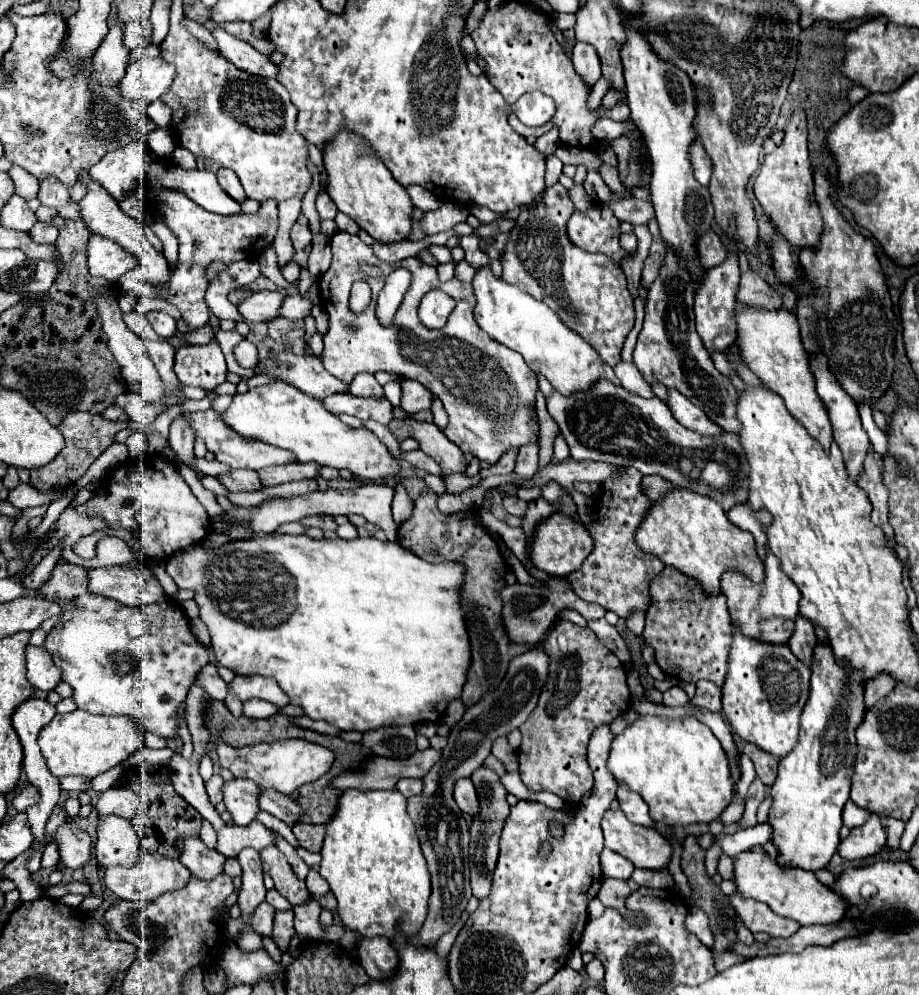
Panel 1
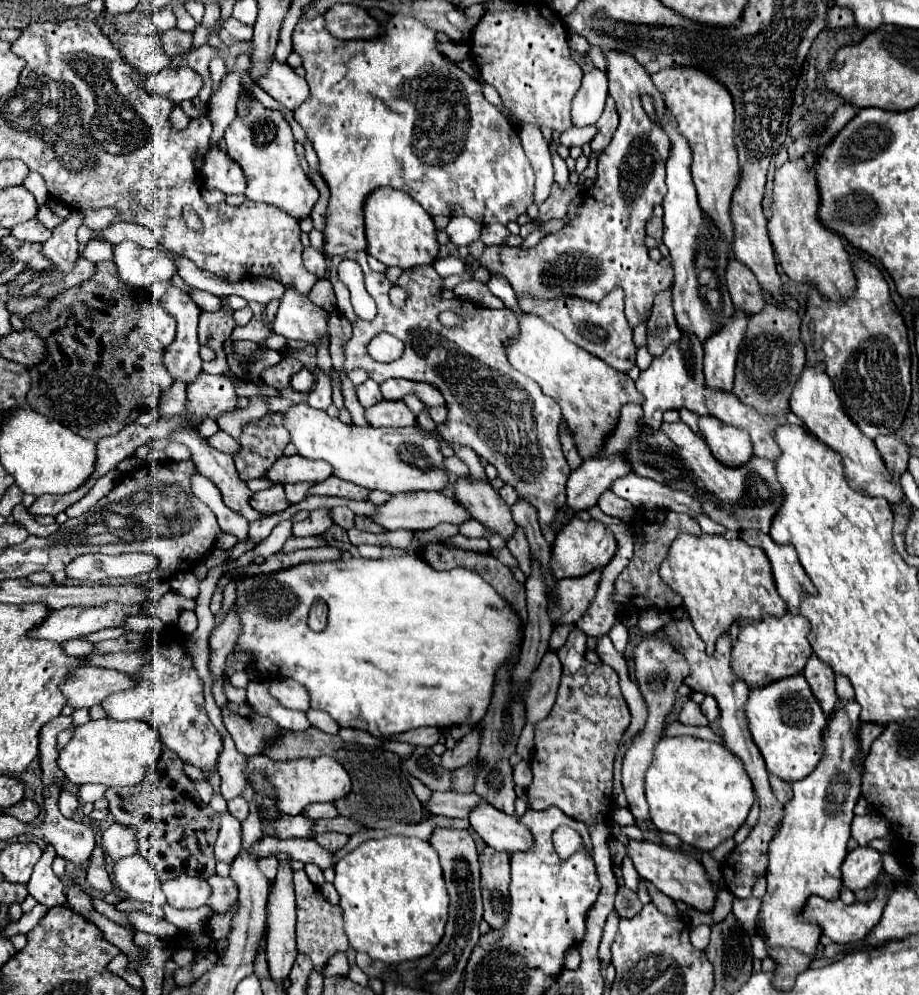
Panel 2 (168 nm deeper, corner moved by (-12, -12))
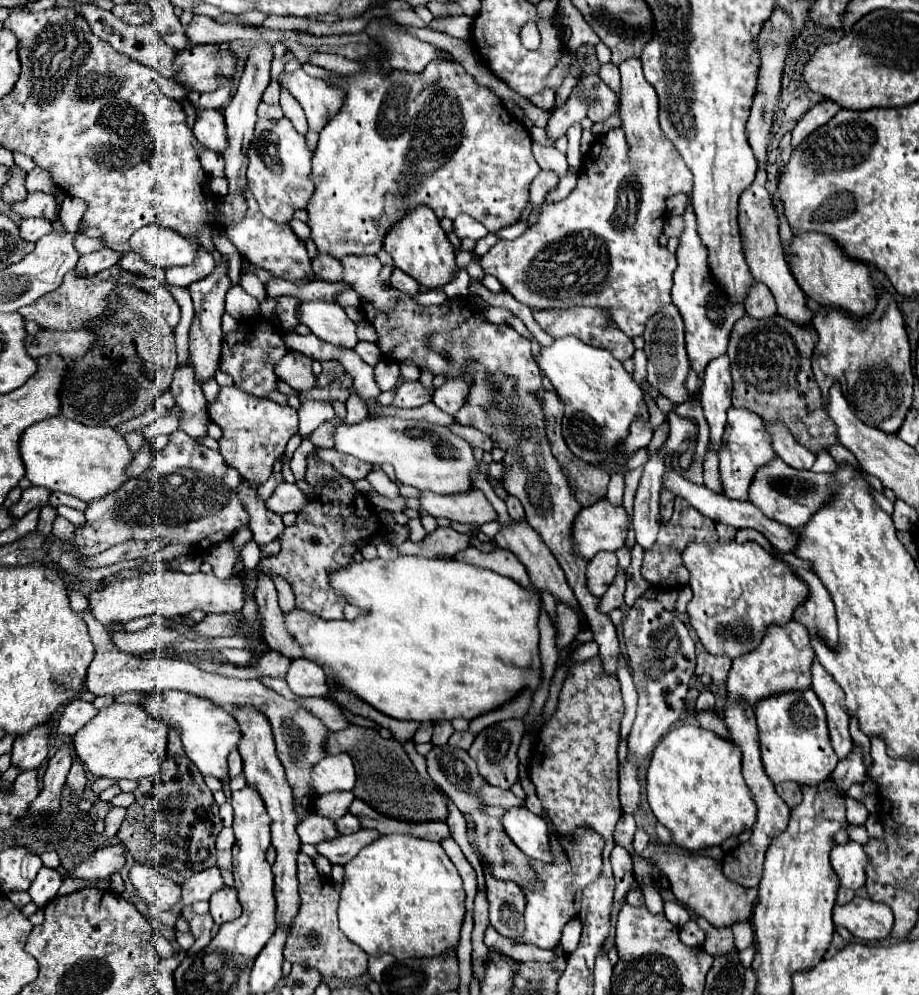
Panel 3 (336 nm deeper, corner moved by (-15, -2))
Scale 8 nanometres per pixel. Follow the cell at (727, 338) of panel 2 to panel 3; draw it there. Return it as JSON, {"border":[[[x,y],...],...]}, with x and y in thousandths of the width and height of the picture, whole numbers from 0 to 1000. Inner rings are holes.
{"border":[[[791,357],[776,361],[767,369],[765,391],[763,391],[761,401],[767,413],[771,431],[774,431],[774,447],[780,453],[785,447],[791,411],[795,409],[795,369],[793,369]]]}

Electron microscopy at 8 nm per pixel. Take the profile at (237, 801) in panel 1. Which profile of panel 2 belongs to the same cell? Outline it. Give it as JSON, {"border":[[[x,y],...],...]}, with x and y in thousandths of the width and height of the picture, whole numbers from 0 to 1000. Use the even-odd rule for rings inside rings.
{"border":[[[307,819],[298,825],[298,833],[300,839],[307,843],[339,843],[342,841],[342,825],[331,823],[329,819],[322,821],[313,821]]]}

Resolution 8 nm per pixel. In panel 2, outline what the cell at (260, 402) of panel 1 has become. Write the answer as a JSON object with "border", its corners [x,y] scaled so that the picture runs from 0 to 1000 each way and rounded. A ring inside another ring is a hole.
{"border":[[[333,405],[320,407],[316,413],[309,415],[311,431],[316,433],[318,445],[322,447],[324,455],[335,461],[350,461],[363,469],[363,479],[370,479],[374,483],[387,485],[398,491],[413,491],[420,495],[442,495],[442,493],[481,493],[487,489],[487,477],[483,469],[483,457],[479,453],[477,441],[461,433],[459,429],[390,429],[390,427],[376,427],[370,421],[357,419],[355,413],[342,411]]]}

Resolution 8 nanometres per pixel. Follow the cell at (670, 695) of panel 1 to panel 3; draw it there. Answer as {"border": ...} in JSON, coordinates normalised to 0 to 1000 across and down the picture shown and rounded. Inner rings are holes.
{"border":[[[756,715],[756,721],[758,721],[763,731],[767,731],[771,735],[778,735],[785,741],[791,741],[791,733],[789,733],[787,723],[782,723],[776,715]]]}

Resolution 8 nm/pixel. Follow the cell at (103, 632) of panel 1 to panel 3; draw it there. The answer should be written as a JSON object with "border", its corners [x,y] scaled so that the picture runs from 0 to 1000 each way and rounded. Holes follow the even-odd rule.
{"border":[[[195,694],[160,696],[153,711],[160,713],[160,717],[180,725],[184,731],[195,733],[197,747],[203,761],[214,769],[214,773],[221,779],[232,779],[236,783],[243,783],[247,779],[247,759],[262,743],[260,727],[251,719],[247,719],[243,713],[234,711],[225,703],[219,703],[208,696],[195,696]]]}

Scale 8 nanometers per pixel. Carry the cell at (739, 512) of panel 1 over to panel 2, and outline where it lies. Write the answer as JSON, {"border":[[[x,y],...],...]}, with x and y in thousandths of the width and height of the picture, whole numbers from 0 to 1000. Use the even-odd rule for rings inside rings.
{"border":[[[807,534],[805,542],[812,544],[814,548],[831,552],[831,556],[836,558],[836,562],[840,566],[840,576],[844,582],[847,596],[857,606],[860,616],[871,614],[871,604],[877,598],[888,598],[888,590],[884,588],[884,584],[879,584],[879,578],[875,576],[873,568],[868,566],[866,554],[862,550],[844,548],[838,542],[838,538],[823,536],[823,534]]]}

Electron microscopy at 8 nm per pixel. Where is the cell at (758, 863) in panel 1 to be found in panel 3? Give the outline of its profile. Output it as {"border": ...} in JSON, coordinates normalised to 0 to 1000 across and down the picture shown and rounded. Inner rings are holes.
{"border":[[[930,902],[906,914],[906,928],[911,932],[919,932],[933,944],[956,946],[970,938],[972,916],[961,908]]]}

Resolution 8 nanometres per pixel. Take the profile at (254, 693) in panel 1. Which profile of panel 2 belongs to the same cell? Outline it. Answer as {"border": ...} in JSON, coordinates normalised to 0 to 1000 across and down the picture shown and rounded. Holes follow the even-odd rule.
{"border":[[[296,682],[296,698],[313,713],[335,715],[337,713],[337,698],[329,686],[320,682]]]}

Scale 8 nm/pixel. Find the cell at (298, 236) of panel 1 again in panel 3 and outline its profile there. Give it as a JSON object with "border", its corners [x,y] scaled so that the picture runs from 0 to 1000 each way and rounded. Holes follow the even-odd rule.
{"border":[[[347,254],[341,260],[341,274],[343,274],[345,280],[351,280],[351,282],[358,282],[358,284],[367,284],[367,282],[371,282],[373,268],[365,258]]]}

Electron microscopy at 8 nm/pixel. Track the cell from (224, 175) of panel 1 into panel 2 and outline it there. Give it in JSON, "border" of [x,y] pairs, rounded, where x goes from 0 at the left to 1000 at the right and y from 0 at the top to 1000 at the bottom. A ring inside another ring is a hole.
{"border":[[[226,146],[218,174],[226,188],[235,188],[242,194],[266,196],[268,192],[268,178],[261,166],[257,166],[257,162],[252,162],[239,146]]]}

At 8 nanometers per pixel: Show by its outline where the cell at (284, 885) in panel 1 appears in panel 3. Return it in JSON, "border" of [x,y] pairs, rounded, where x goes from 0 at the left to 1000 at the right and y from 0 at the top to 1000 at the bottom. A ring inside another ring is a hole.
{"border":[[[328,857],[323,867],[325,867],[323,879],[325,879],[328,912],[317,928],[317,936],[310,948],[310,964],[317,968],[325,966],[343,972],[351,980],[351,984],[360,982],[382,984],[395,980],[399,976],[399,960],[386,948],[382,948],[367,930],[369,899],[362,895],[362,885],[345,877],[338,861]]]}

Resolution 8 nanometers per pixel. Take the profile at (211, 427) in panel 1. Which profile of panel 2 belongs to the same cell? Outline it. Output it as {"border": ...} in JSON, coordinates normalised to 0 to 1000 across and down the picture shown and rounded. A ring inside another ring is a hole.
{"border":[[[318,457],[318,459],[305,459],[292,473],[292,481],[298,485],[324,485],[324,483],[346,485],[361,479],[361,475],[363,471],[353,463]]]}

